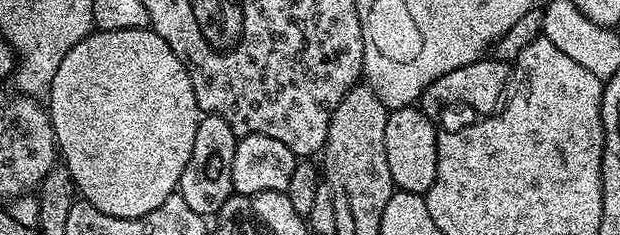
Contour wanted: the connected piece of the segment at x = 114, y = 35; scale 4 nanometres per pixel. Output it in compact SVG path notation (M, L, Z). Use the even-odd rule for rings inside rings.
M149 28L141 30L95 29L84 40L80 40L76 44L76 48L72 48L72 52L68 52L68 56L64 56L64 60L60 60L60 68L56 68L56 76L48 91L49 98L48 113L50 123L54 125L54 141L60 151L61 161L72 176L77 193L85 201L100 208L100 212L108 212L108 216L139 218L152 212L152 208L160 208L160 204L164 204L164 200L168 200L168 196L177 191L180 176L192 156L192 144L196 144L196 128L200 111L196 104L196 92L192 88L192 80L188 76L185 64L154 30Z

